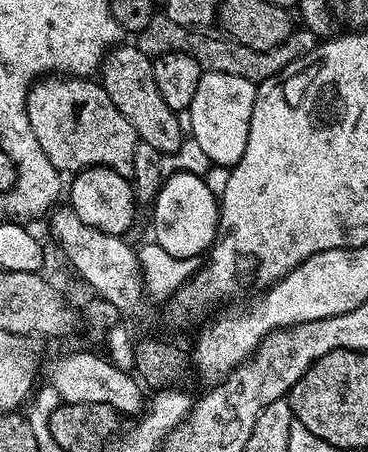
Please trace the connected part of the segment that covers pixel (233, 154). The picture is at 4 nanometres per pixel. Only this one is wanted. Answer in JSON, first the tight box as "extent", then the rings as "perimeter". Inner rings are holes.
{"extent":[188,72,257,168],"perimeter":[[[224,72],[203,73],[200,84],[196,84],[196,96],[188,111],[188,128],[193,140],[198,142],[209,163],[229,168],[239,162],[247,148],[248,128],[251,127],[252,108],[256,100],[257,85],[241,76]]]}

